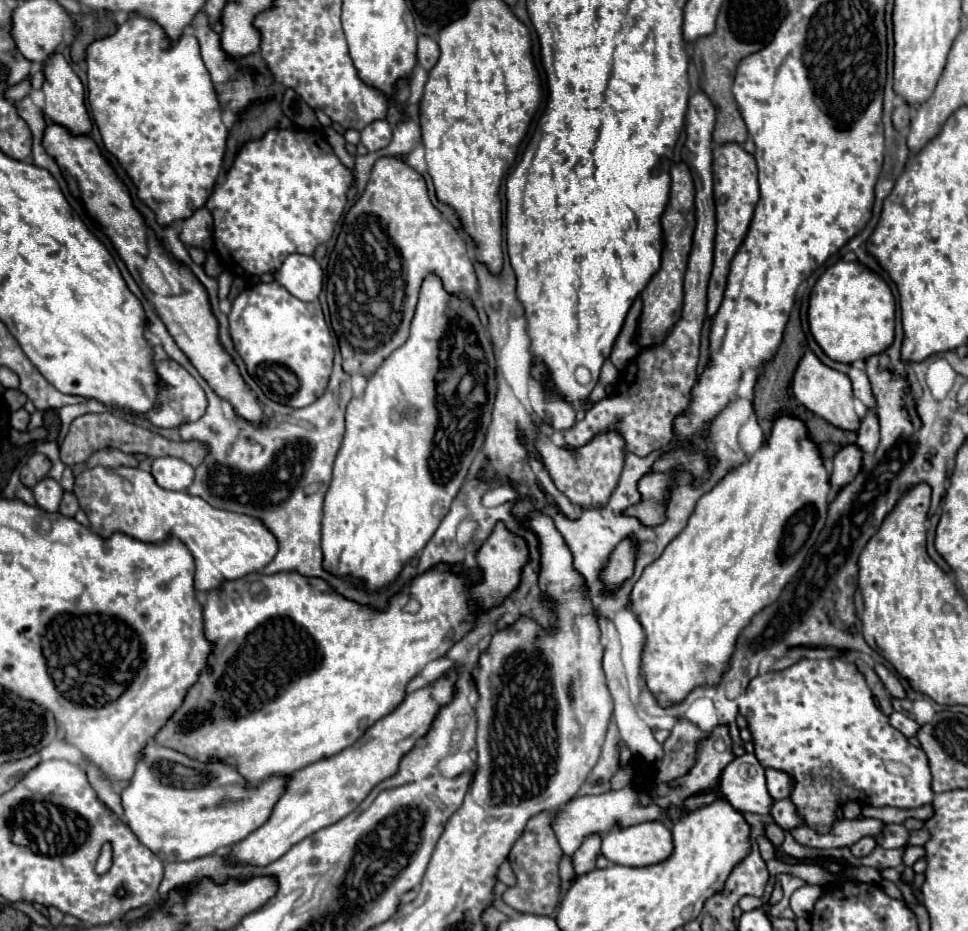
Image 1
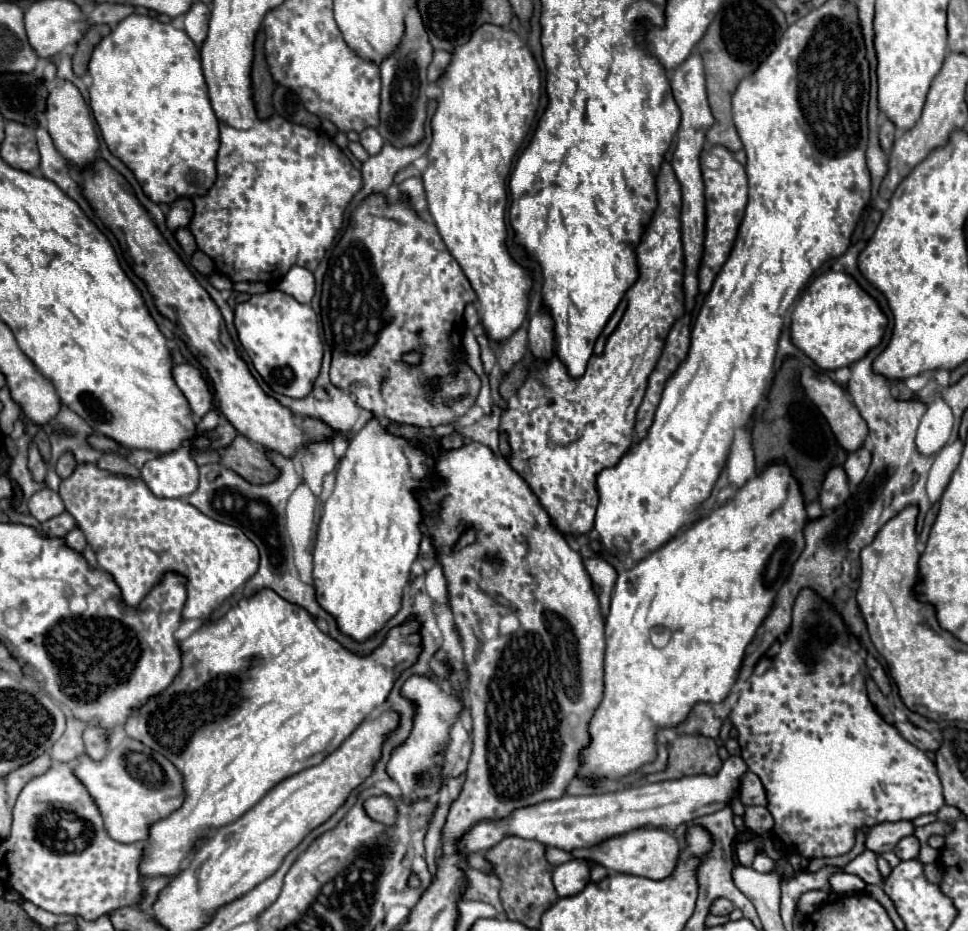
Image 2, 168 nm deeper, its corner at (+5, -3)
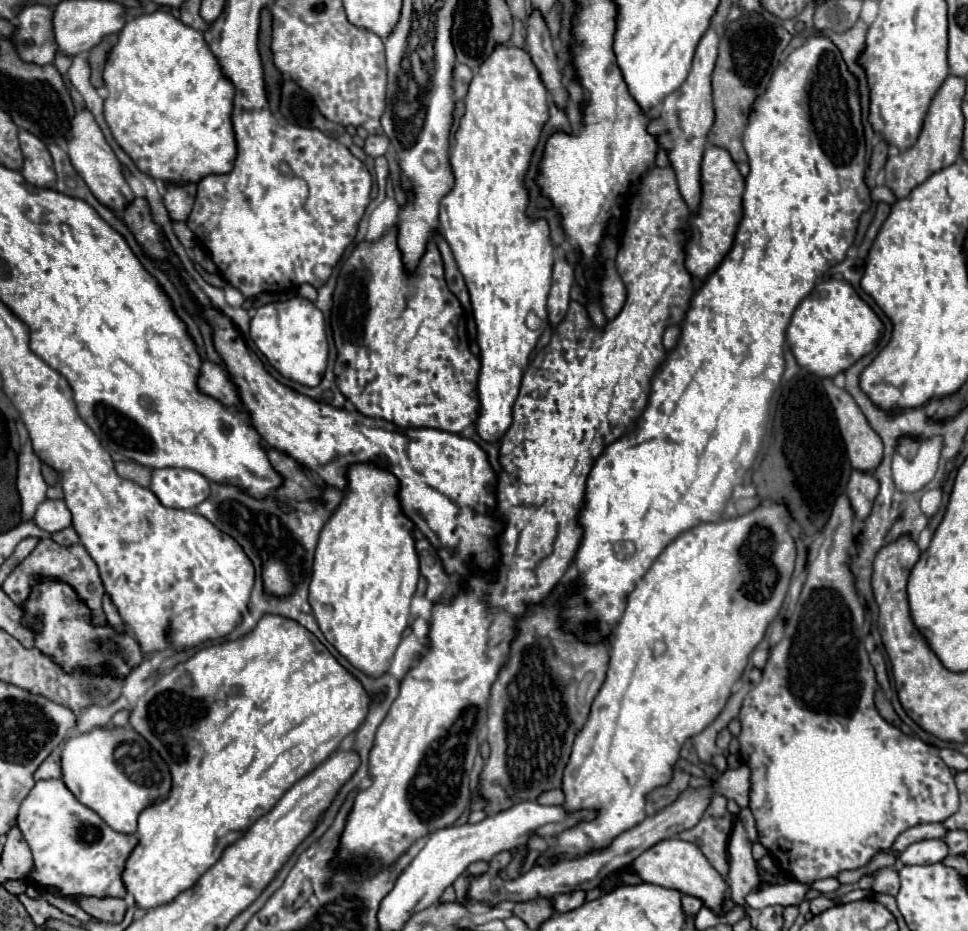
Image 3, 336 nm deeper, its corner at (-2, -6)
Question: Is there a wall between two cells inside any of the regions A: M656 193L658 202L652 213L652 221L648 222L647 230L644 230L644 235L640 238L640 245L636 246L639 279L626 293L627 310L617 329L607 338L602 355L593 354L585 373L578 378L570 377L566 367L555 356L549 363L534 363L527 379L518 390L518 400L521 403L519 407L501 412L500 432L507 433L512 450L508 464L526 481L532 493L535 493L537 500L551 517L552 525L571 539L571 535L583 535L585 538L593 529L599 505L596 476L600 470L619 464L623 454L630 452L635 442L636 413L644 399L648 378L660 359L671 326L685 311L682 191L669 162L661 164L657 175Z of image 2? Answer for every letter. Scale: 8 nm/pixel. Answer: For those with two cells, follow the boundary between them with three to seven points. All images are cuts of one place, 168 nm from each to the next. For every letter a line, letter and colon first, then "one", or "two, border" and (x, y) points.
A: one

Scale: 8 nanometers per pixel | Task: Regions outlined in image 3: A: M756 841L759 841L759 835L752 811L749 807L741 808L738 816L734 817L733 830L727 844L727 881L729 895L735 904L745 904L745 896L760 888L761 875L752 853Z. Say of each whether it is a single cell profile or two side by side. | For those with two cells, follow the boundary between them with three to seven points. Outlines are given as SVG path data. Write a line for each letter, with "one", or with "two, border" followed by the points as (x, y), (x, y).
A: one

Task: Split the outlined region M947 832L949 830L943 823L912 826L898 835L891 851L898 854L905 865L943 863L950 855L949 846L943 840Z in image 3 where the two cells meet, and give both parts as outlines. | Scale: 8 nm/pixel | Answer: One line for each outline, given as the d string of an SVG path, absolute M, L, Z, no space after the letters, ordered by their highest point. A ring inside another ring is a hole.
M924 823L912 826L898 835L891 851L895 854L902 853L908 846L921 842L921 840L943 839L947 832L949 830L944 827L943 823Z
M928 839L908 846L898 857L905 865L926 865L943 863L948 855L950 849L943 839Z

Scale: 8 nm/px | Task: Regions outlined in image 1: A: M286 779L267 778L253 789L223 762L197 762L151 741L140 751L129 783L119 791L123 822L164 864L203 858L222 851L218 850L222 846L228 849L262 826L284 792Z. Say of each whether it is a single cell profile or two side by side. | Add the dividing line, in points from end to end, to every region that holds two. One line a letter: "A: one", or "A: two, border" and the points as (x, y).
A: one

